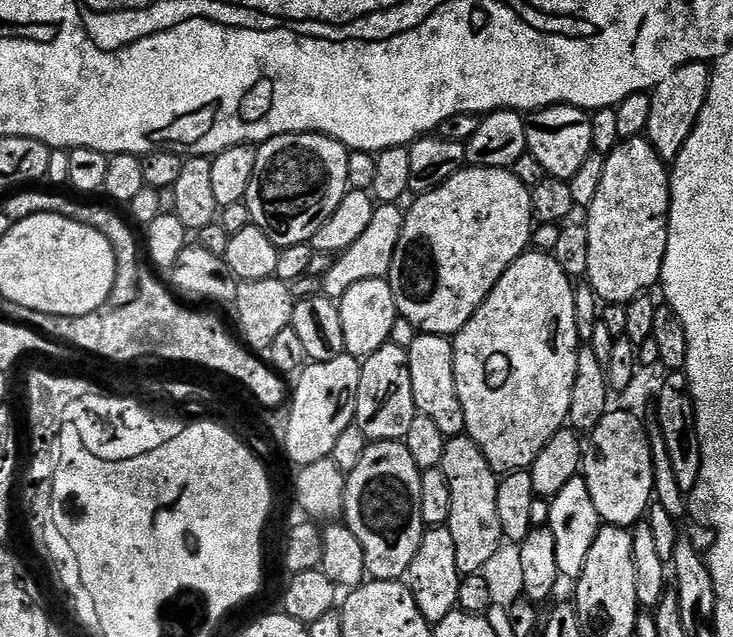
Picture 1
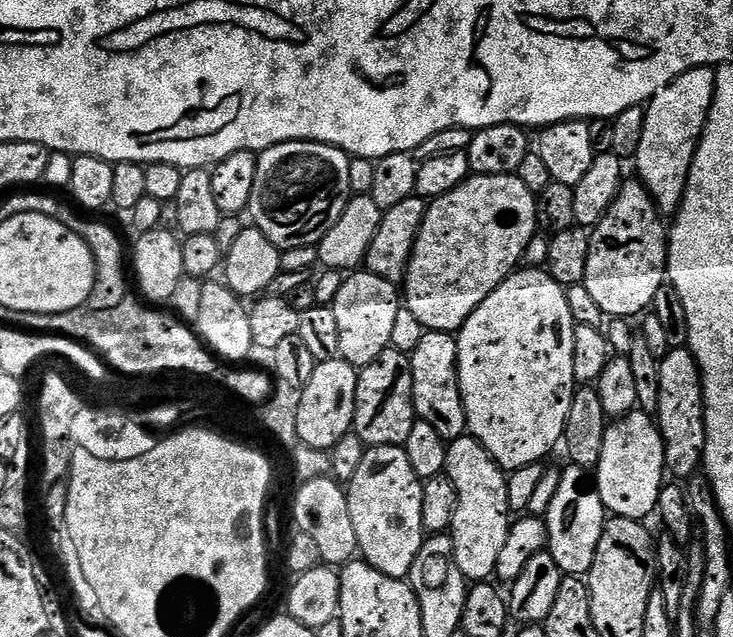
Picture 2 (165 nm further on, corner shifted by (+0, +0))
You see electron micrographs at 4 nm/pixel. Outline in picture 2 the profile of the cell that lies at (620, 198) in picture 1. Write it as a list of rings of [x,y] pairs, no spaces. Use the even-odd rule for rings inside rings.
[[[625,179],[618,198],[602,222],[591,229],[590,258],[586,258],[584,285],[608,318],[633,318],[651,309],[668,275],[668,232],[665,217],[656,208],[639,179]]]

